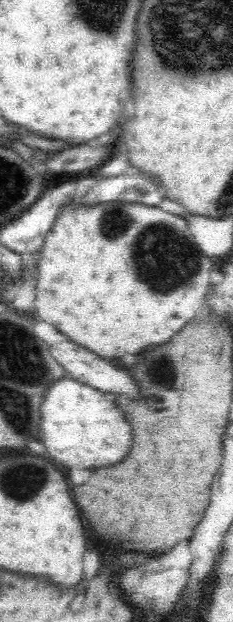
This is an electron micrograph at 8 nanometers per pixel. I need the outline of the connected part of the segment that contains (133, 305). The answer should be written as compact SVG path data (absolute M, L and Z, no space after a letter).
M99 204L94 207L83 205L67 205L57 215L56 221L45 237L42 248L39 252L38 276L35 288L35 299L33 302L32 316L39 316L41 320L52 324L61 334L75 344L81 344L87 350L99 354L101 358L133 358L139 352L144 352L145 348L153 348L155 344L165 344L171 342L180 330L189 323L198 323L206 316L205 296L209 288L209 275L215 264L215 260L201 253L201 248L197 246L195 237L191 234L188 221L179 215L169 214L157 206L147 206L143 204Z

